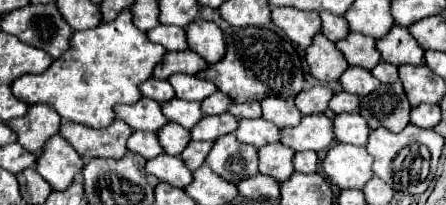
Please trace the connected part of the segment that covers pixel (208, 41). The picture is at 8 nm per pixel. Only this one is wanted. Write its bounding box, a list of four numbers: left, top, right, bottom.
[184,20,224,64]

